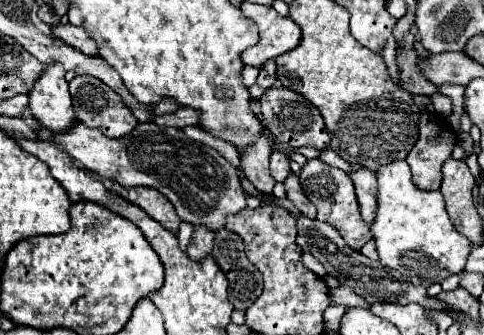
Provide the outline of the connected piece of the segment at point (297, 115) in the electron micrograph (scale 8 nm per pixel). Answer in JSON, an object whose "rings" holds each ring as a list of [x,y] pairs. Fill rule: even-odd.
{"rings":[[[270,87],[260,97],[260,107],[262,107],[262,121],[266,121],[266,127],[274,135],[276,141],[286,143],[294,149],[298,149],[298,147],[328,149],[330,133],[324,125],[324,119],[320,115],[320,111],[300,93],[286,89],[286,87]]]}

